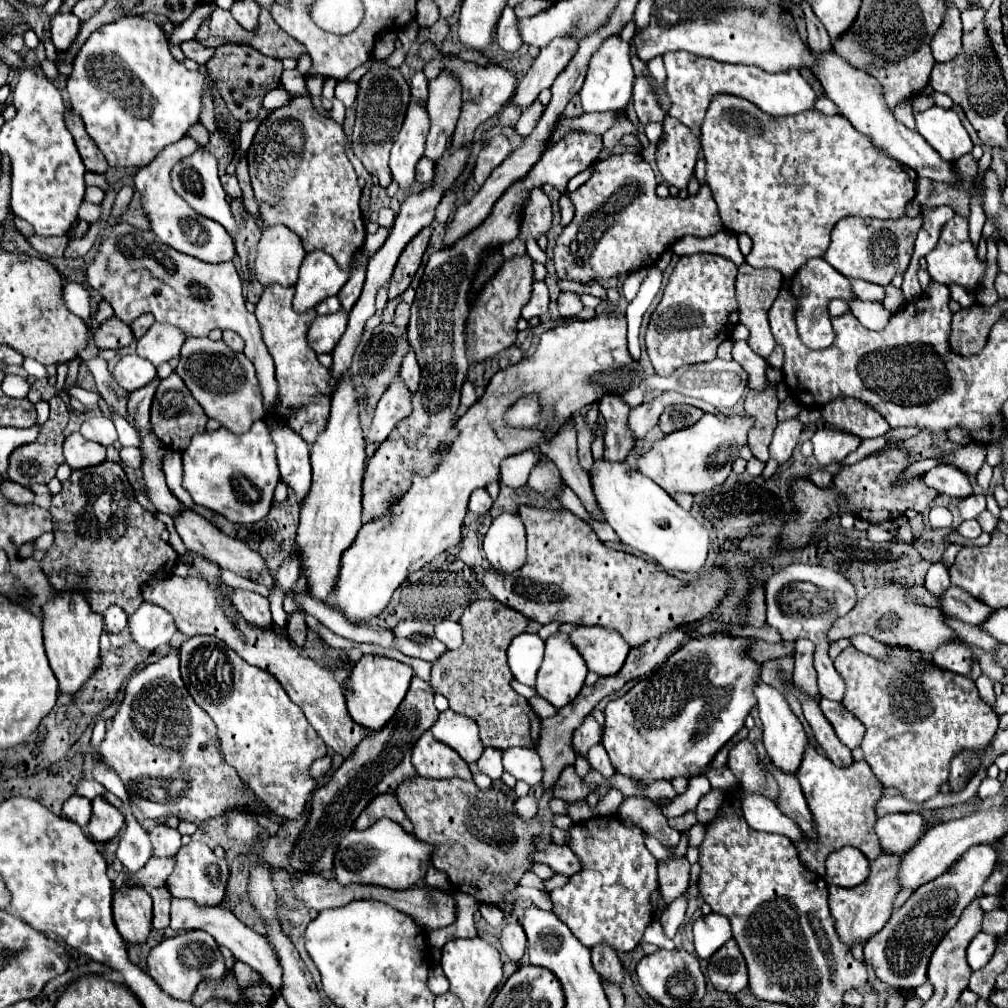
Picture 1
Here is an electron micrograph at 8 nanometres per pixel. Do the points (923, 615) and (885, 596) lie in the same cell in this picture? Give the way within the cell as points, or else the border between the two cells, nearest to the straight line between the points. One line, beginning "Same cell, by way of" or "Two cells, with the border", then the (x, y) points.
Same cell, by way of (904, 611)

